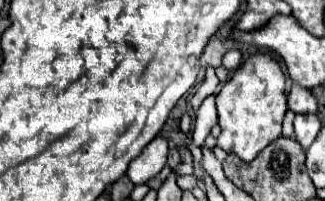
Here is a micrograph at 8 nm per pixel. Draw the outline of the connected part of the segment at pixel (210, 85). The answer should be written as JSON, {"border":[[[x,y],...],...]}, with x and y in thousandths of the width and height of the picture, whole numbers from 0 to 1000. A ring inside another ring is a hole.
{"border":[[[634,328],[634,388],[628,388],[628,408],[615,418],[615,438],[609,438],[609,448],[597,458],[597,478],[591,478],[591,527],[597,527],[597,547],[615,527],[615,507],[622,507],[634,478],[665,468],[671,418],[677,418],[677,398],[665,388],[658,338],[652,338],[652,328]]]}

